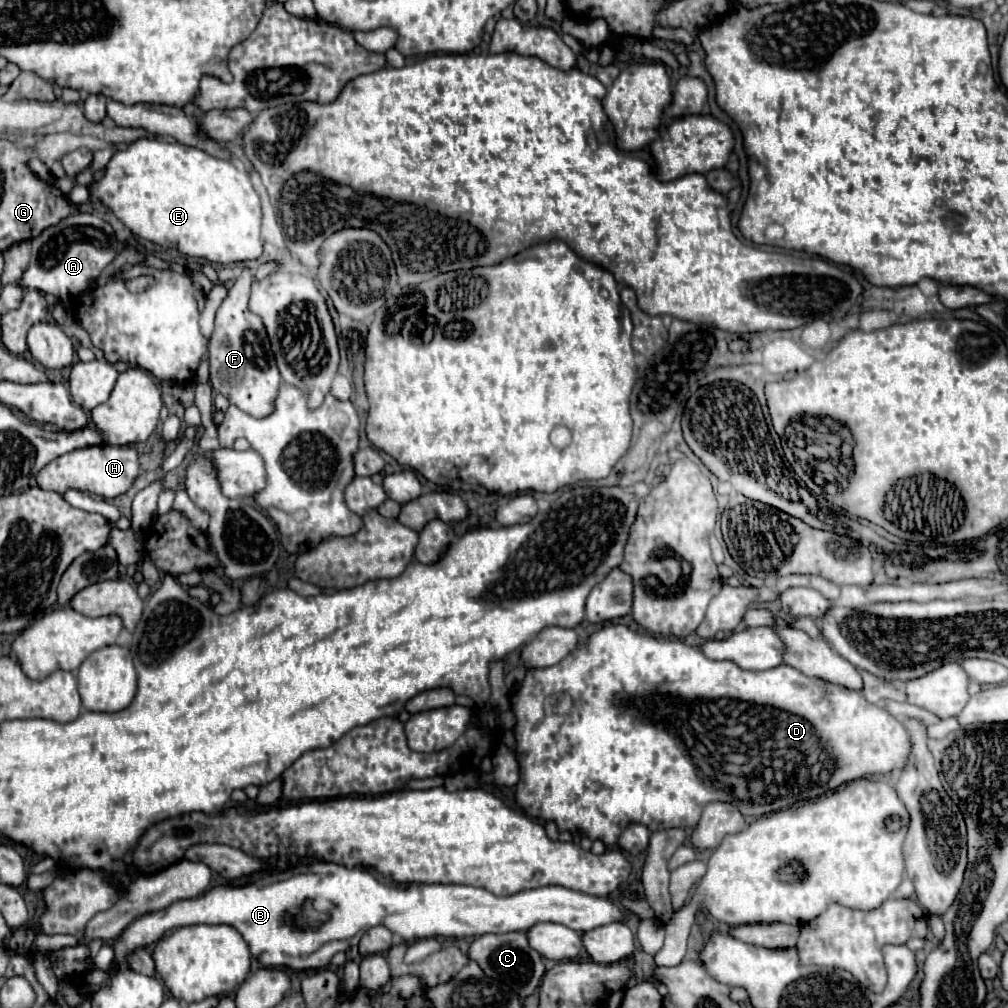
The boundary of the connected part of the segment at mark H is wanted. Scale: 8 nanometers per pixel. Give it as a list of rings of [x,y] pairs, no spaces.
[[[98,445],[98,447],[74,449],[58,459],[54,459],[38,473],[36,479],[44,491],[66,493],[68,489],[76,489],[76,491],[100,495],[104,499],[114,499],[114,497],[126,493],[138,475],[140,475],[140,459],[138,459],[136,449]]]

